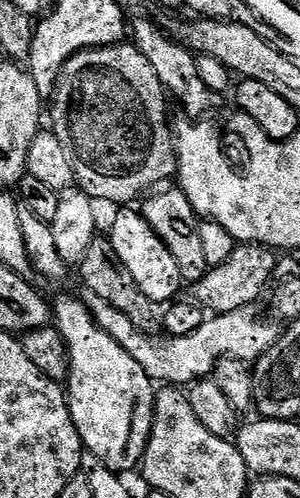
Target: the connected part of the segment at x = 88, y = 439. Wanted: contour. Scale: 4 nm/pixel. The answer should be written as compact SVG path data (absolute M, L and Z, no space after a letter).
M80 296L61 297L57 302L52 302L51 308L55 328L65 341L65 352L69 354L67 396L71 419L79 431L82 446L113 473L126 475L132 469L134 472L140 466L151 439L155 383L147 371L143 371L143 367L139 367L139 363L135 363L135 359L131 359L131 355L127 355L127 351L123 351L123 347L119 347L111 335L107 335L107 331L103 331L103 327L93 322L91 311L87 311Z

